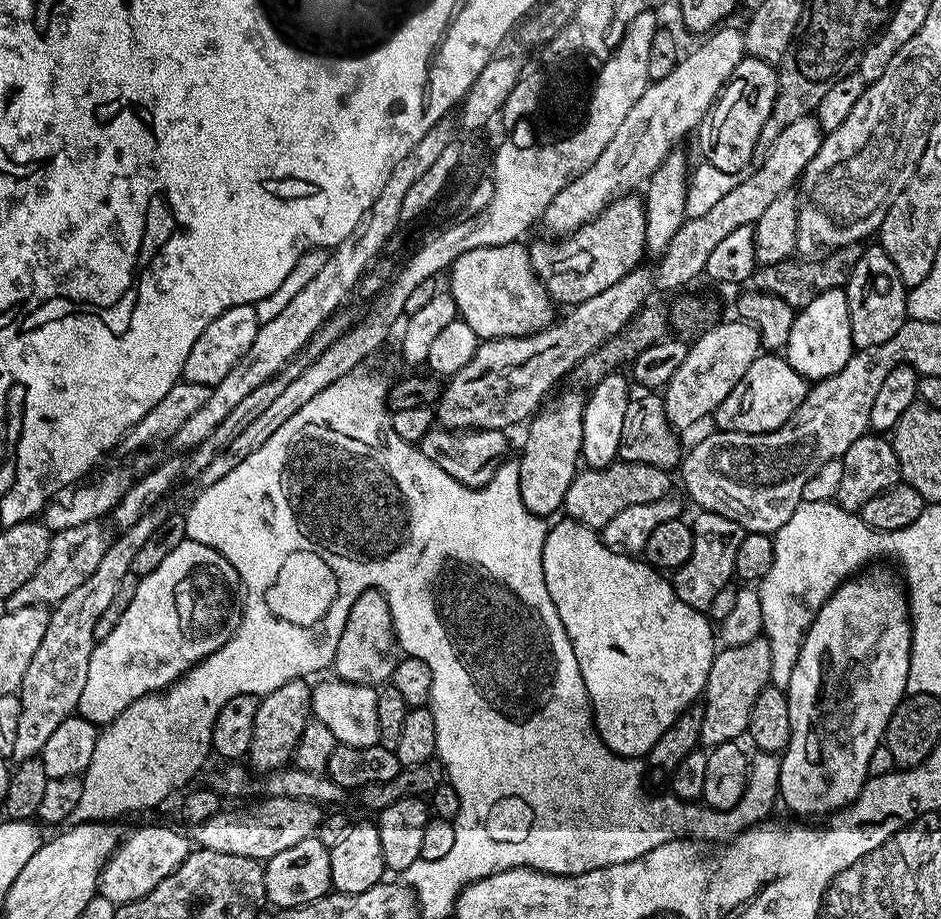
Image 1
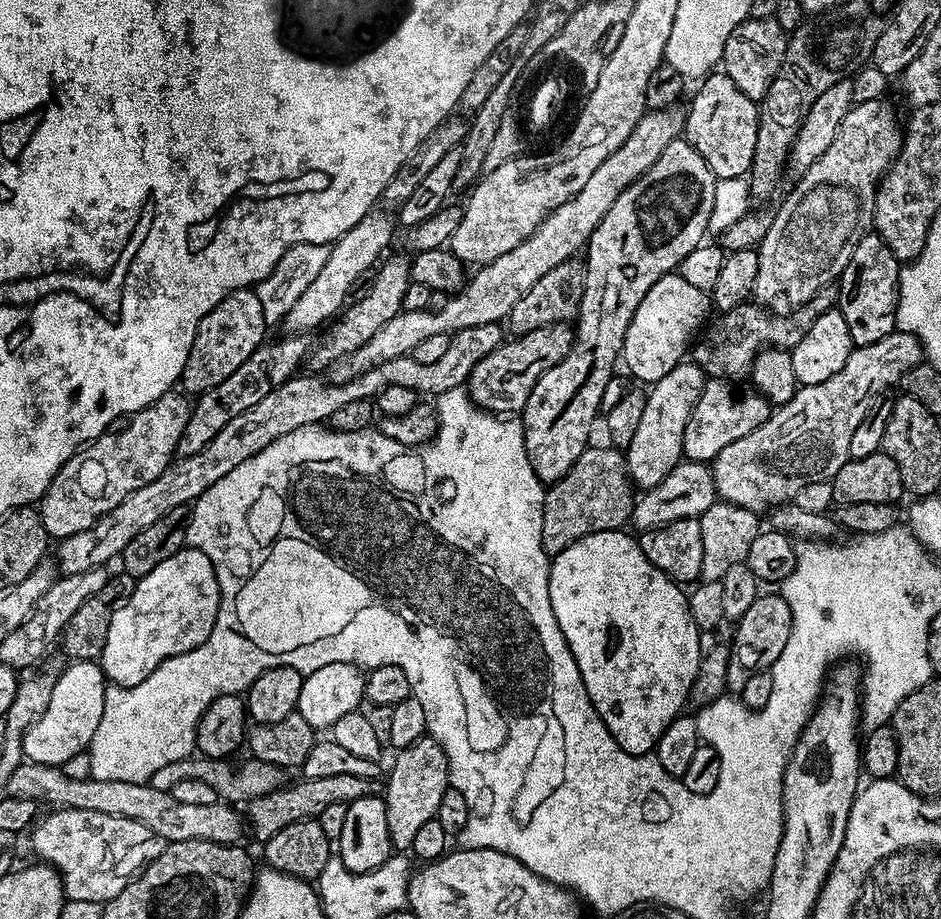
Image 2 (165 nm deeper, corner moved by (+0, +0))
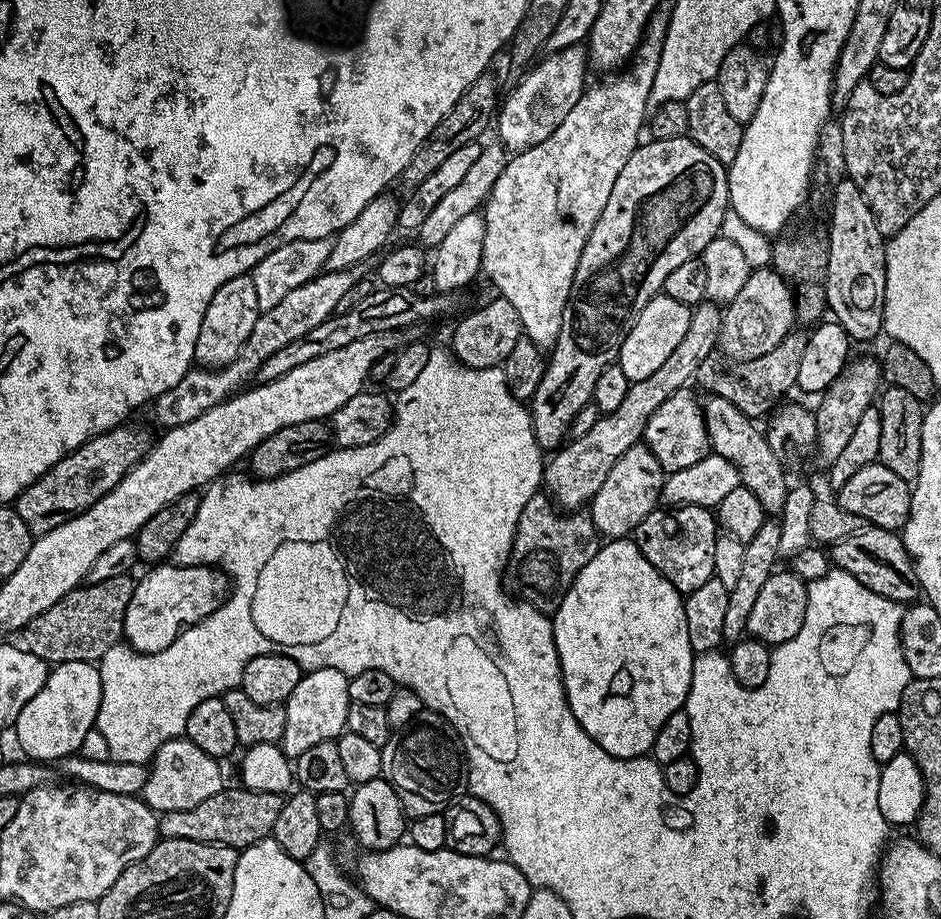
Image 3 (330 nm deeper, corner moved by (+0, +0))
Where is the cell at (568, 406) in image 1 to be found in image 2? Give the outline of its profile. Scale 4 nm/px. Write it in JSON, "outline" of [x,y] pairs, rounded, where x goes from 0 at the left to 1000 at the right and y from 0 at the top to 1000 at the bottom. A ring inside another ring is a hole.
{"outline":[[[718,151],[708,159],[708,163],[704,164],[699,174],[681,193],[656,211],[656,218],[648,224],[644,237],[640,237],[640,242],[635,242],[631,255],[625,260],[623,267],[625,280],[620,280],[618,283],[621,289],[621,314],[618,316],[615,336],[610,345],[610,373],[608,380],[604,382],[601,390],[597,390],[597,394],[593,394],[593,398],[584,398],[584,403],[577,405],[572,411],[572,416],[567,416],[567,424],[563,424],[563,433],[559,433],[559,442],[555,449],[559,494],[563,498],[563,507],[567,511],[570,519],[574,521],[575,527],[586,529],[592,522],[598,520],[606,511],[606,507],[610,507],[610,503],[614,503],[614,498],[620,494],[621,489],[626,486],[628,479],[625,478],[629,474],[629,460],[632,459],[633,455],[635,456],[640,429],[643,428],[644,418],[648,416],[656,404],[655,394],[657,398],[660,383],[663,382],[666,356],[670,355],[671,347],[674,346],[675,338],[678,337],[682,324],[687,323],[687,318],[706,299],[717,297],[723,291],[725,281],[729,281],[735,272],[749,264],[750,258],[755,252],[752,243],[755,242],[755,229],[759,225],[759,202],[761,197],[761,190],[755,185],[755,181],[750,181],[750,172],[746,172],[746,168],[742,168],[742,163],[738,163],[738,159],[733,159],[730,151]]]}

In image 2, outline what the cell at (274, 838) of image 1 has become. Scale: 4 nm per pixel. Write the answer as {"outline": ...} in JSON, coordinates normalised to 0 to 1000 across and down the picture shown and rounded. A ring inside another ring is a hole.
{"outline":[[[27,829],[11,842],[11,847],[2,854],[3,861],[11,866],[32,868],[39,876],[52,875],[52,880],[78,879],[79,881],[100,881],[104,886],[117,886],[121,890],[142,890],[142,894],[151,894],[151,899],[159,899],[164,908],[168,908],[175,916],[202,916],[218,914],[233,918],[250,919],[251,914],[261,905],[261,892],[250,884],[242,873],[231,873],[223,877],[209,877],[189,873],[183,863],[164,860],[160,851],[113,851],[97,847],[70,847],[67,835],[53,831],[36,831]]]}

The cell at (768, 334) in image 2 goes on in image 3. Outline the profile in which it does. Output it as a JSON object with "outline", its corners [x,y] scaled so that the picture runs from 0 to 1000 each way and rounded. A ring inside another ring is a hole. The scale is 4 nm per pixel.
{"outline":[[[852,359],[837,361],[831,372],[823,376],[815,385],[807,390],[787,392],[779,395],[775,405],[759,405],[753,393],[746,395],[738,410],[739,418],[751,428],[767,432],[789,446],[795,454],[806,457],[819,449],[821,444],[838,423],[847,416],[849,396],[852,395],[853,382],[857,381],[858,362]]]}

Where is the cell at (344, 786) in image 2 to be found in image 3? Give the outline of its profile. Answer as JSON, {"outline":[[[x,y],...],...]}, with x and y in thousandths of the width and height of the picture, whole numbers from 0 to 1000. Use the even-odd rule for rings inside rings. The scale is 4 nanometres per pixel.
{"outline":[[[260,855],[239,856],[238,861],[219,868],[206,881],[175,884],[170,888],[170,908],[176,914],[201,914],[220,918],[239,918],[252,925],[264,923],[270,916],[288,911],[291,890],[300,881],[303,867],[295,863],[268,861]]]}

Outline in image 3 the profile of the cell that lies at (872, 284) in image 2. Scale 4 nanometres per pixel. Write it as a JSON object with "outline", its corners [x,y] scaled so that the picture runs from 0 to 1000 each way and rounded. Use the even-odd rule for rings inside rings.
{"outline":[[[894,194],[884,209],[884,236],[878,239],[881,252],[881,293],[878,294],[877,318],[880,325],[879,338],[889,353],[899,359],[902,371],[927,370],[939,359],[939,325],[942,324],[942,259],[933,250],[929,233],[916,215],[916,207],[908,198]]]}

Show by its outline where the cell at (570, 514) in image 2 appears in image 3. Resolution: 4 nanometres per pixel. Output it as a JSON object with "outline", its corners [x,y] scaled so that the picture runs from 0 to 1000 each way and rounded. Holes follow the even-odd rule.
{"outline":[[[567,539],[559,551],[555,551],[555,559],[548,569],[544,601],[538,615],[539,639],[573,666],[590,668],[597,659],[604,639],[618,616],[635,603],[639,591],[628,560],[616,555],[595,556],[581,539]]]}

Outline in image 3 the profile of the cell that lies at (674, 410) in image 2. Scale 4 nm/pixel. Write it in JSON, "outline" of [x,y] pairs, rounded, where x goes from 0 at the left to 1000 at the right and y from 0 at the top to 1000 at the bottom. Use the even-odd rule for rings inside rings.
{"outline":[[[681,481],[670,485],[670,490],[652,503],[652,511],[644,516],[644,524],[640,524],[635,538],[627,545],[627,560],[634,580],[642,585],[663,585],[675,580],[682,564],[702,547],[707,517],[706,508],[699,498],[695,498],[688,483]]]}

